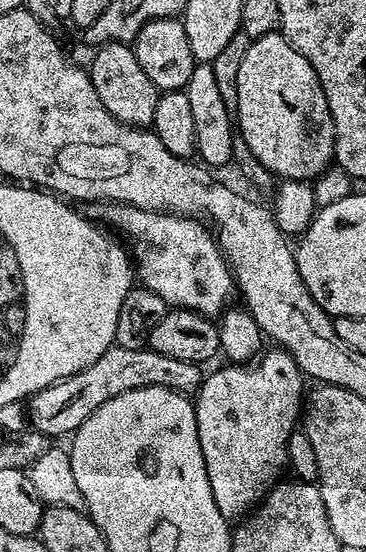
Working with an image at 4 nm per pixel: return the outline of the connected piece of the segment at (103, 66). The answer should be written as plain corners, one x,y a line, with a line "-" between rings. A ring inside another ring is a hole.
106,43
95,48
96,56
90,66
90,78
104,108
129,127
147,128
154,117
158,92
156,86
142,73
138,57
127,43

